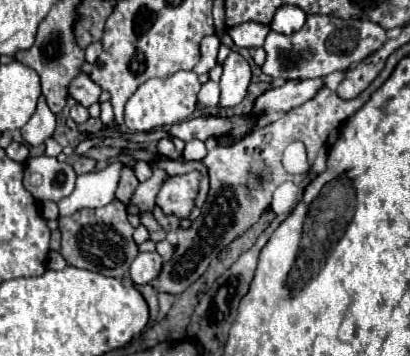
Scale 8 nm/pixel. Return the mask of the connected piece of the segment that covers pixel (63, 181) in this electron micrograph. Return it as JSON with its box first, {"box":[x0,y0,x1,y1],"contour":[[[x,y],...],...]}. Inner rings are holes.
{"box":[23,156,77,202],"contour":[[[37,156],[25,162],[23,186],[35,196],[35,200],[59,202],[67,198],[75,188],[77,174],[71,164],[57,158]]]}

